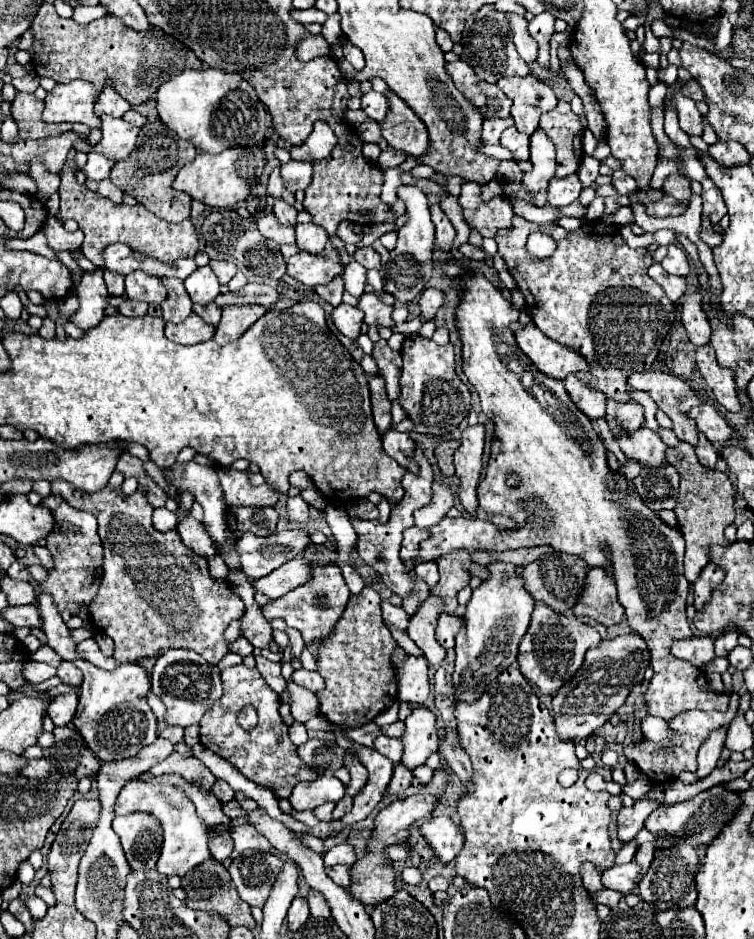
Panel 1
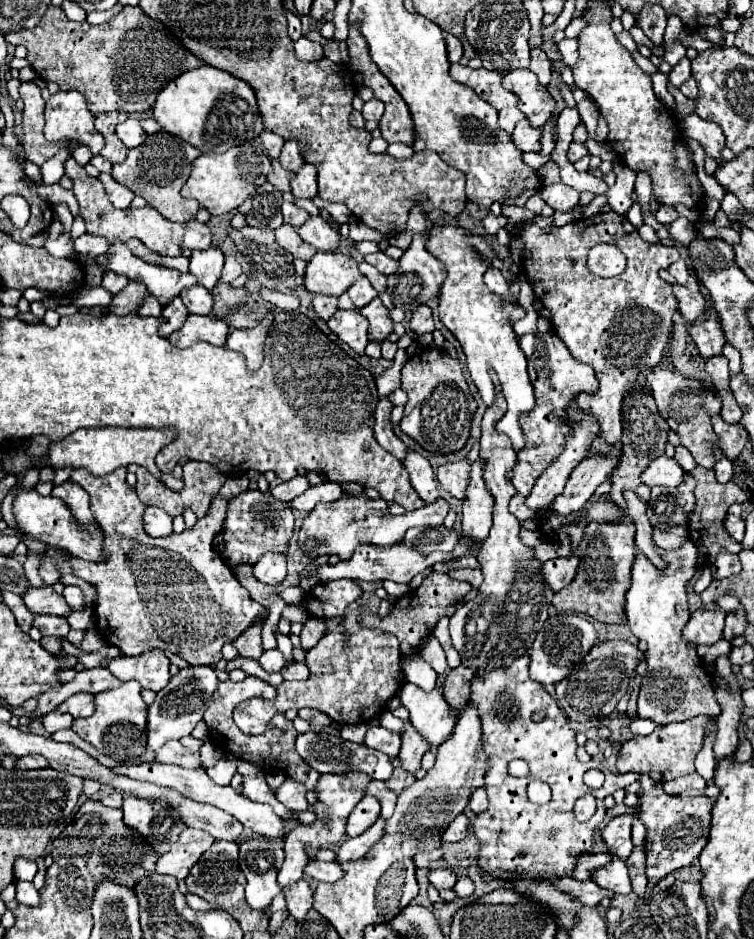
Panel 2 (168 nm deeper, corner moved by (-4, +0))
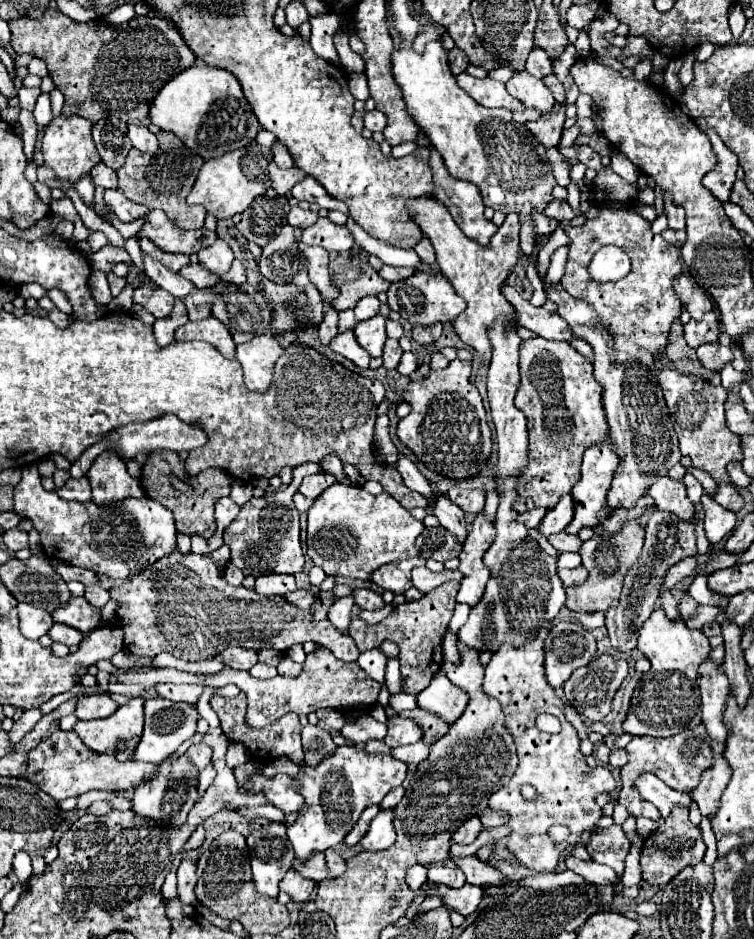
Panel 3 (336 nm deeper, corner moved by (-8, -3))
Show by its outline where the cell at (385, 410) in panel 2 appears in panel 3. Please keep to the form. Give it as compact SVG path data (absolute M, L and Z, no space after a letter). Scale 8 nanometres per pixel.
M398 453L396 469L398 469L398 473L402 475L402 479L404 479L404 483L406 483L406 487L408 487L408 489L422 493L430 503L434 501L434 499L432 499L432 497L434 497L434 491L432 491L430 483L426 481L426 477L418 471L418 467L416 467L416 465L406 457L406 455Z

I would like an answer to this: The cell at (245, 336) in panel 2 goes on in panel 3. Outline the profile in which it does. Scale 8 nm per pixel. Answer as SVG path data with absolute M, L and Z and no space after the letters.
M268 331L236 347L236 359L244 369L244 383L250 391L266 391L272 381L272 369L282 355L278 337Z

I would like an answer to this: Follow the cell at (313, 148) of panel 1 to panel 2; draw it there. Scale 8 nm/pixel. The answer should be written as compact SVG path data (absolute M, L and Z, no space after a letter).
M286 140L286 144L282 146L282 152L280 152L278 160L290 172L296 172L304 164L304 160L300 156L300 146L294 140Z

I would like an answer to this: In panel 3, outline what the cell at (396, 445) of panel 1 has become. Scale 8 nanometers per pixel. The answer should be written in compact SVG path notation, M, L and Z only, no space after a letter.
M434 493L434 505L430 507L430 513L434 517L438 517L440 525L446 527L450 533L454 533L458 537L460 543L464 543L468 531L466 531L466 521L464 521L464 511L450 503L450 499L442 493Z

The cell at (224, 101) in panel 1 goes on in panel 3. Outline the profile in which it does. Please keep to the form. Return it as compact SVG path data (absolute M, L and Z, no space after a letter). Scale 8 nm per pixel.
M196 61L194 67L182 71L162 87L150 105L150 119L162 131L174 133L186 147L194 149L204 159L222 157L228 151L246 147L260 131L260 123L244 101L238 79L230 71L210 67L202 61Z

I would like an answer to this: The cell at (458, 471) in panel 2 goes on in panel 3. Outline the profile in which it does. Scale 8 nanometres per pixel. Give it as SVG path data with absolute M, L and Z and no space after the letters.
M452 487L448 491L448 497L452 503L462 507L462 511L472 513L472 515L484 509L484 499L486 499L482 489L460 489L460 487Z

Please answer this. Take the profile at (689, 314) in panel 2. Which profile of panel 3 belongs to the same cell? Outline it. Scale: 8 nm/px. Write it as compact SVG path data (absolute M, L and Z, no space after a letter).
M708 311L704 315L704 319L700 319L700 321L690 319L684 325L684 337L686 337L686 343L690 347L698 347L702 343L718 341L718 317L716 317L716 313Z

